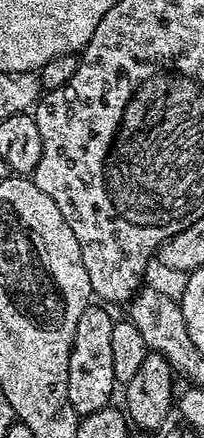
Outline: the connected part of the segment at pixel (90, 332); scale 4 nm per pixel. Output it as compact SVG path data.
M92 302L87 305L85 314L77 321L77 334L73 338L73 346L69 354L69 403L81 418L93 414L97 410L108 407L112 403L111 395L117 389L117 381L113 374L113 326L115 320L106 312L106 307Z

